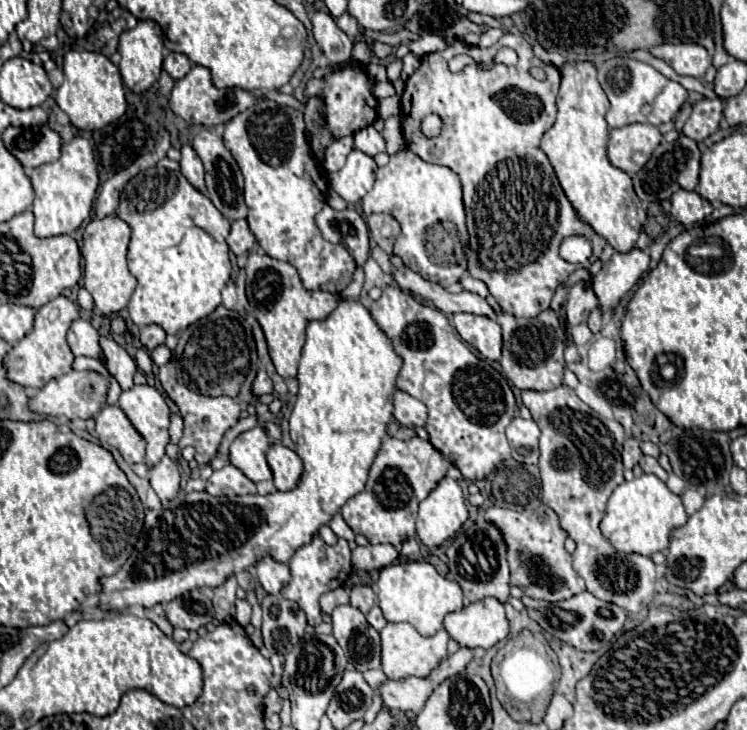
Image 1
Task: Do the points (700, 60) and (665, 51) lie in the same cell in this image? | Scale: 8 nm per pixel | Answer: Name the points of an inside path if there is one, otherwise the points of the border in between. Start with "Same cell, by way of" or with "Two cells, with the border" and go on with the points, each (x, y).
Same cell, by way of (684, 48)

